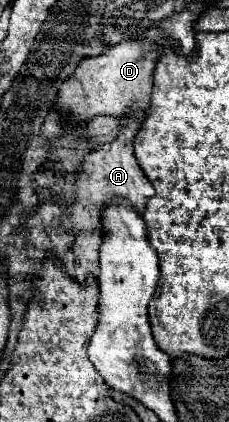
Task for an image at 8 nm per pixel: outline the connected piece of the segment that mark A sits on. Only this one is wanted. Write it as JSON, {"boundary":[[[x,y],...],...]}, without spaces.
{"boundary":[[[136,112],[134,116],[124,116],[122,120],[126,124],[126,130],[122,130],[114,142],[104,144],[98,150],[90,152],[86,156],[84,170],[76,176],[76,204],[70,212],[70,220],[76,230],[76,242],[72,252],[74,252],[74,264],[76,264],[76,280],[80,284],[84,284],[88,276],[98,278],[98,248],[104,238],[104,226],[102,226],[104,206],[108,206],[112,198],[122,198],[130,202],[130,206],[136,212],[144,212],[146,200],[154,196],[154,188],[148,182],[148,178],[144,178],[144,172],[140,170],[132,150],[134,136],[144,120],[144,114]]]}

